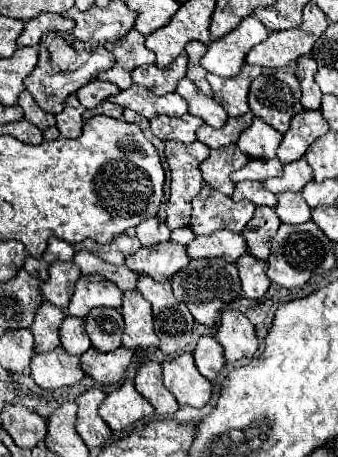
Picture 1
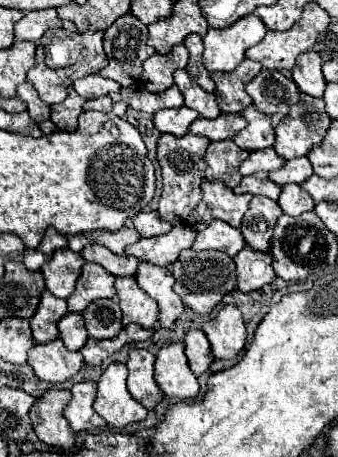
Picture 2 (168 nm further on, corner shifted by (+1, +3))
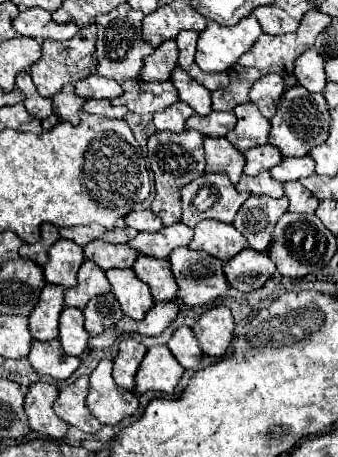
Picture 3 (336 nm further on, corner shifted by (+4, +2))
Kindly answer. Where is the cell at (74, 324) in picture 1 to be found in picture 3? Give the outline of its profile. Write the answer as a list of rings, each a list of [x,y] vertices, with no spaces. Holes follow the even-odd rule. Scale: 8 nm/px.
[[[65,308],[59,318],[59,342],[69,356],[81,356],[87,348],[89,334],[83,326],[83,312],[79,308]]]

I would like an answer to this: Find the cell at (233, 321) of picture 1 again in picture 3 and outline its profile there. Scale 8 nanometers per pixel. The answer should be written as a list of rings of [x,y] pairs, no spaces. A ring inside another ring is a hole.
[[[215,306],[207,310],[199,322],[193,326],[193,332],[199,340],[203,354],[221,358],[231,350],[235,322],[227,306]]]

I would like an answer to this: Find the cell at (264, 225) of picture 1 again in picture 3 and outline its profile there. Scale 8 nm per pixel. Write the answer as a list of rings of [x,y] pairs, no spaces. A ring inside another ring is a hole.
[[[253,194],[237,212],[233,226],[247,238],[249,248],[257,252],[267,252],[271,244],[273,228],[279,216],[287,210],[287,200],[271,198],[263,194]]]

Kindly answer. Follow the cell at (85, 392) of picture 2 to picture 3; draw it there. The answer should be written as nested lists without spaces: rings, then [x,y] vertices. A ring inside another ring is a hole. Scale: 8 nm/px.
[[[81,376],[71,386],[61,388],[59,398],[53,404],[53,412],[61,420],[65,420],[69,426],[75,426],[83,432],[95,434],[101,430],[101,422],[89,412],[89,408],[85,404],[87,386],[89,386],[89,376]]]

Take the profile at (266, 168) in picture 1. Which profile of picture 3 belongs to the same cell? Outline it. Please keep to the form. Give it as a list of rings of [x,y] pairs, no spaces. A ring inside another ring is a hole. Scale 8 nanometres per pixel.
[[[271,144],[265,146],[257,146],[253,150],[245,152],[245,174],[259,174],[261,170],[271,170],[273,166],[281,164],[283,156],[277,152],[277,148],[273,148]]]

